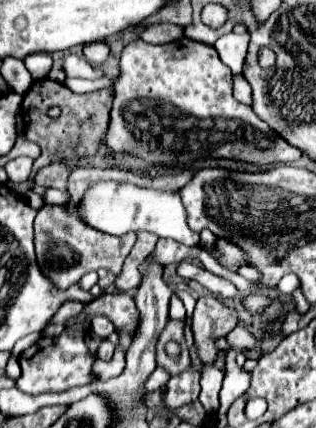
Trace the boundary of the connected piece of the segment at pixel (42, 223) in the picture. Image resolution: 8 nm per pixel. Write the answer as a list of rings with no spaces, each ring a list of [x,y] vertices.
[[[43,205],[37,211],[35,217],[37,265],[41,267],[41,273],[61,291],[69,289],[85,273],[97,271],[101,267],[111,271],[113,275],[119,275],[131,247],[133,247],[133,233],[121,237],[101,235],[101,231],[93,231],[91,227],[85,227],[85,223],[77,219],[77,211],[67,215],[65,209],[59,205]]]

